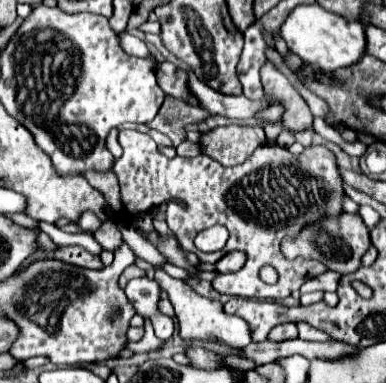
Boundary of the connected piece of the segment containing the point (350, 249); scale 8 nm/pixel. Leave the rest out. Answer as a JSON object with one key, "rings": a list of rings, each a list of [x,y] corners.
{"rings":[[[342,211],[342,215],[338,217],[322,217],[322,221],[314,221],[314,225],[306,225],[306,229],[302,229],[302,233],[298,233],[298,237],[294,239],[286,237],[286,241],[282,241],[282,255],[286,255],[286,259],[294,259],[294,257],[318,259],[330,271],[346,275],[346,273],[354,273],[360,267],[360,259],[368,251],[368,247],[370,247],[370,233],[364,221],[354,213]]]}

